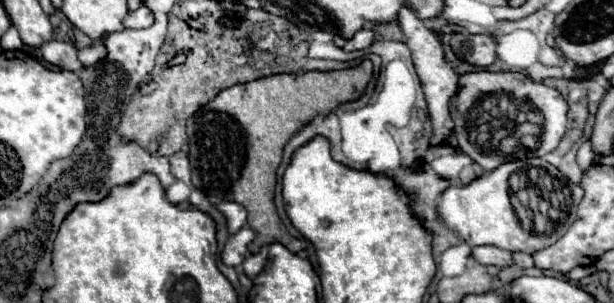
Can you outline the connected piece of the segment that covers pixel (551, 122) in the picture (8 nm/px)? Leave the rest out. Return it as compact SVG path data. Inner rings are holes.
M470 72L460 76L458 94L450 100L454 136L460 150L486 172L514 160L542 158L556 150L566 132L568 104L558 90L518 72Z

